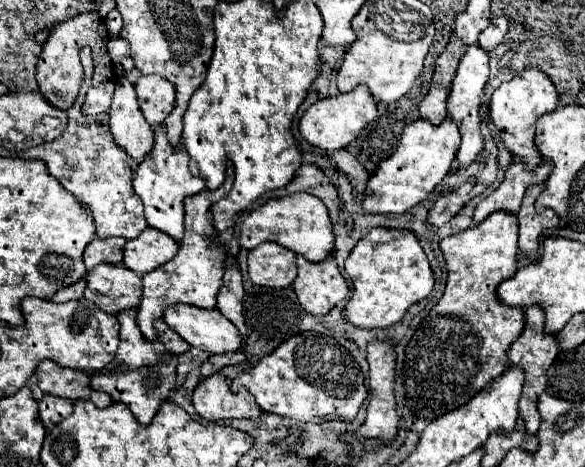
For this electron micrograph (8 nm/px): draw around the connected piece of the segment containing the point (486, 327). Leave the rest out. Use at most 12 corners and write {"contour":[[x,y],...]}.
{"contour":[[517,218],[439,242],[447,286],[405,348],[405,406],[433,420],[505,372],[523,310]]}

